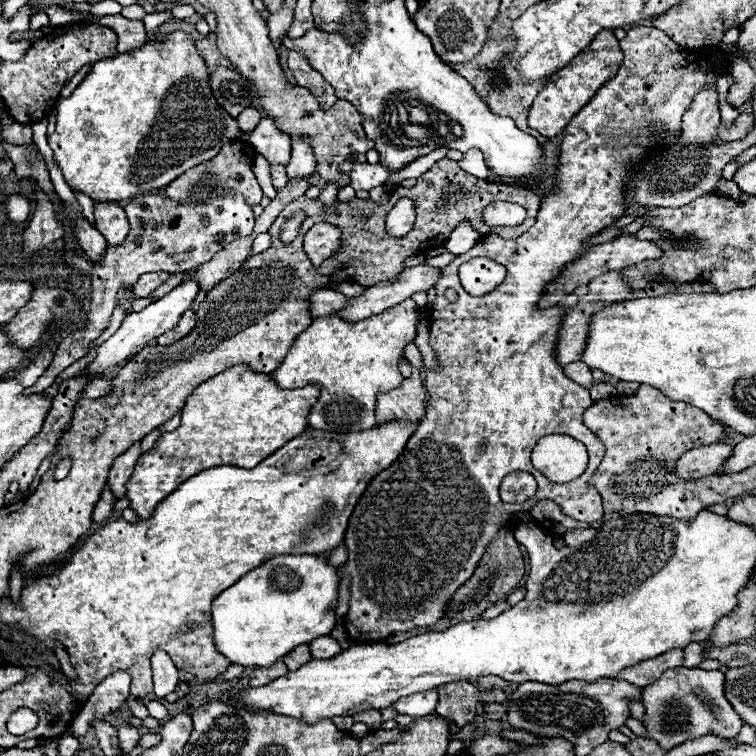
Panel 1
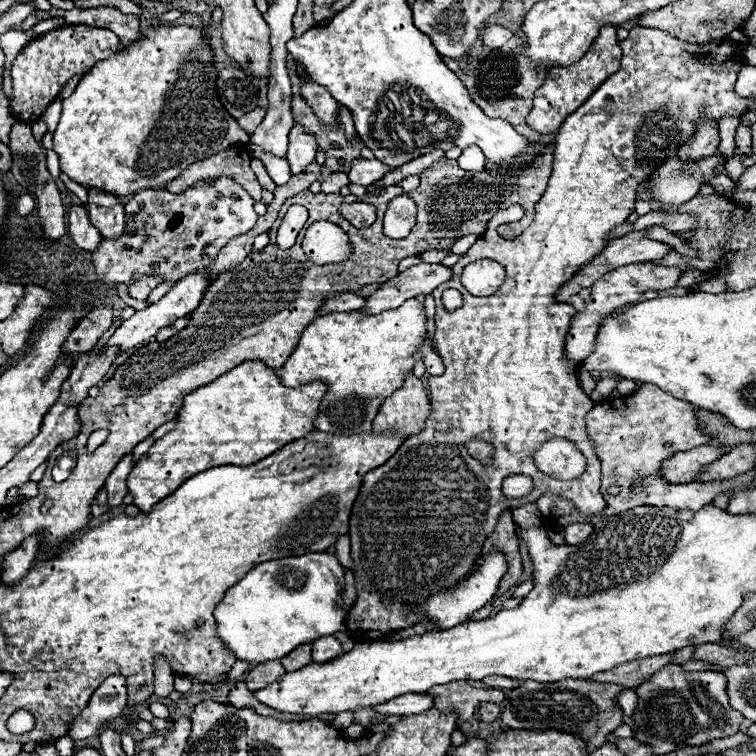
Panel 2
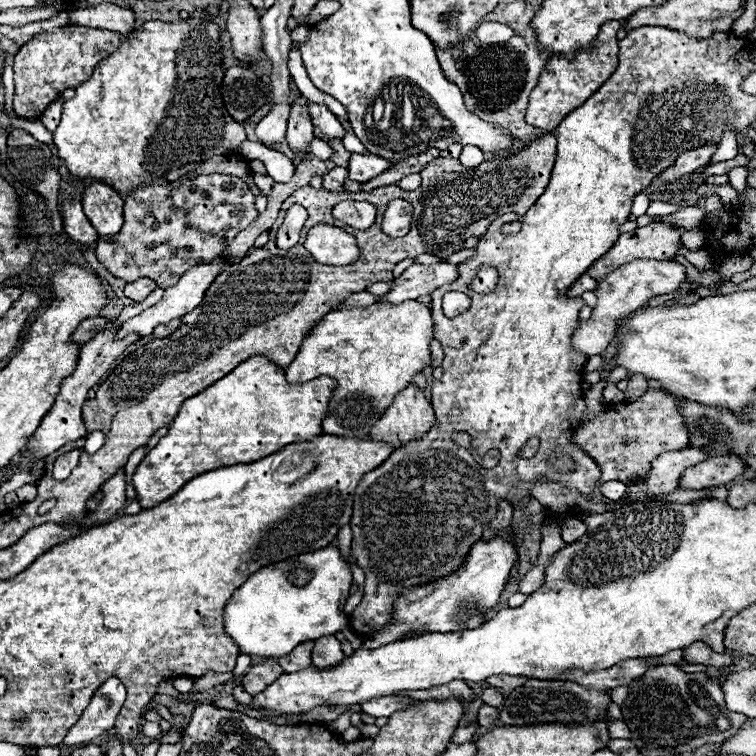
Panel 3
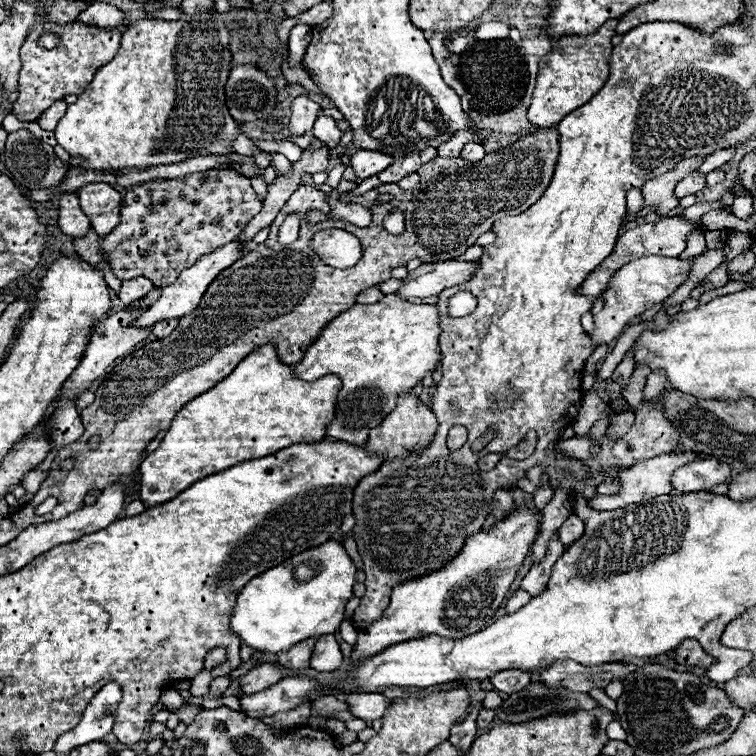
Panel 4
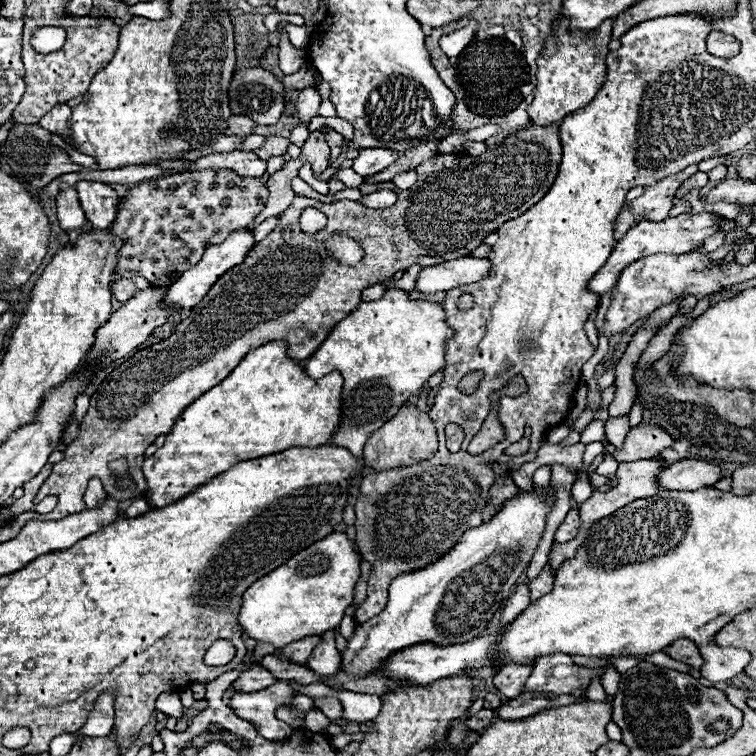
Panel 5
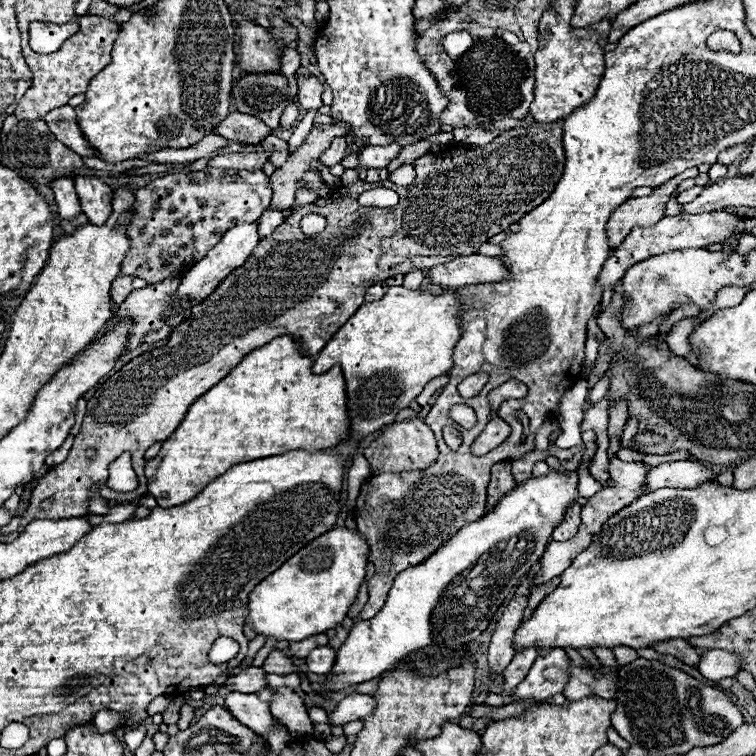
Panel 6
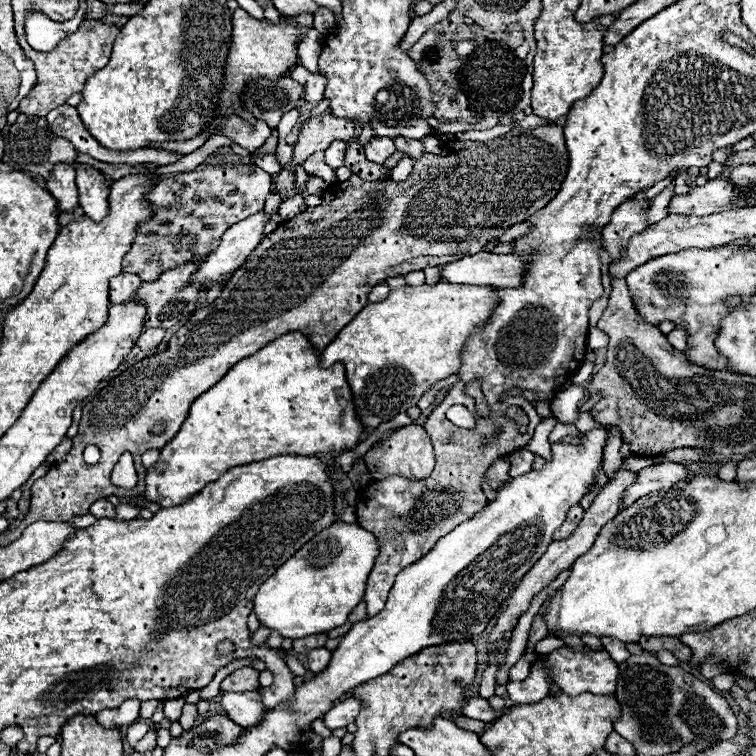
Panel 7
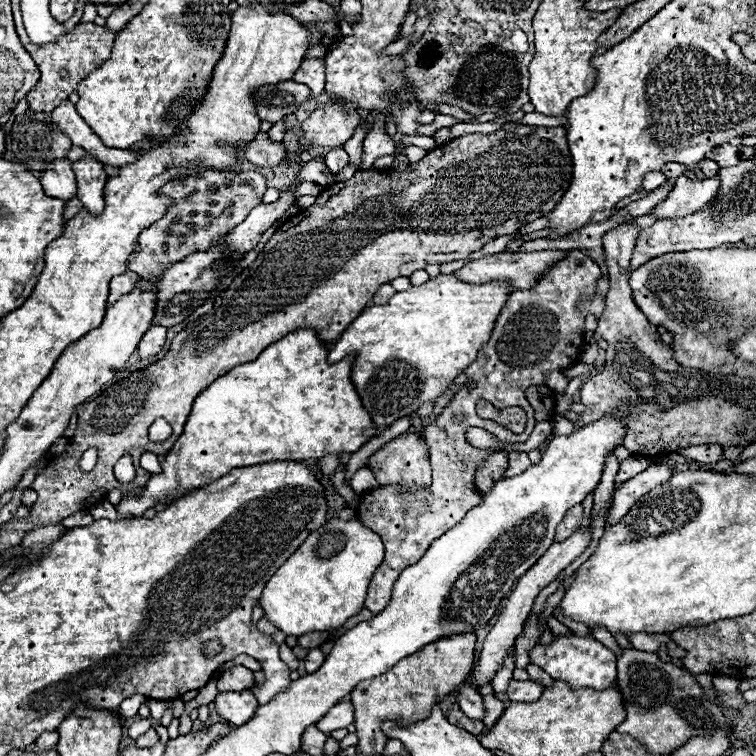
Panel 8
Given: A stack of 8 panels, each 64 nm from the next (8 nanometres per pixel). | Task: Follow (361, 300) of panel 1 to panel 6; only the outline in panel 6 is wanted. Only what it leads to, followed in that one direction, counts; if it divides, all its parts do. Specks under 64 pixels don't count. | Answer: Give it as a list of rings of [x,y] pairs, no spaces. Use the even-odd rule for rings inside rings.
[[[458,256],[448,264],[440,264],[430,270],[430,278],[434,286],[472,286],[472,284],[486,284],[486,282],[500,282],[510,276],[508,266],[500,256]]]

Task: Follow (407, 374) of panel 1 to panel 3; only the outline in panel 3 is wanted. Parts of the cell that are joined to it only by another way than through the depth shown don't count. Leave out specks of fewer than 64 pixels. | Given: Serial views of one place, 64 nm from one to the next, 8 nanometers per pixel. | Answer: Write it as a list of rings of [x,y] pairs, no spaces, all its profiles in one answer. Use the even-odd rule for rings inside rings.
[[[408,384],[396,394],[392,406],[372,426],[370,436],[378,442],[388,442],[392,448],[402,448],[412,440],[420,440],[434,426],[434,410],[426,396]]]

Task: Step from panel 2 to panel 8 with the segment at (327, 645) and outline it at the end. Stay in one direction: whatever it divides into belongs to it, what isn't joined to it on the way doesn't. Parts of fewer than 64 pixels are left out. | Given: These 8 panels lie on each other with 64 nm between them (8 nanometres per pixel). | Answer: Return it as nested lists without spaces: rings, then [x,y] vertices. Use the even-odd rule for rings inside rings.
[[[316,648],[316,650],[310,650],[308,656],[306,656],[306,660],[304,660],[306,672],[316,672],[316,670],[322,666],[324,658],[326,658],[326,654],[322,654],[318,648]]]

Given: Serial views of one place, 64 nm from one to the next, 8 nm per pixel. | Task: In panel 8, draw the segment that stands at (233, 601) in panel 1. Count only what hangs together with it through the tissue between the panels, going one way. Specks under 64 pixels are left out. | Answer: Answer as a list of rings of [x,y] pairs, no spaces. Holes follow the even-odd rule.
[[[332,518],[316,528],[268,580],[260,606],[264,616],[288,636],[340,628],[364,608],[370,578],[384,558],[384,544],[376,532],[360,520]]]

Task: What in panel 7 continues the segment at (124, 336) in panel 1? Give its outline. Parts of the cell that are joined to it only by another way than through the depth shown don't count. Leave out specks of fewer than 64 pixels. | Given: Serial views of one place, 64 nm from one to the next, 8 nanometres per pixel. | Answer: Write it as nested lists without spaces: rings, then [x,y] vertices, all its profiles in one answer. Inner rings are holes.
[[[260,210],[240,224],[234,224],[224,232],[220,246],[208,256],[208,260],[198,268],[198,272],[192,278],[194,282],[200,282],[204,290],[210,290],[214,284],[222,280],[224,274],[240,268],[240,264],[250,256],[250,252],[262,242],[264,238],[264,226],[268,224],[270,216]]]

